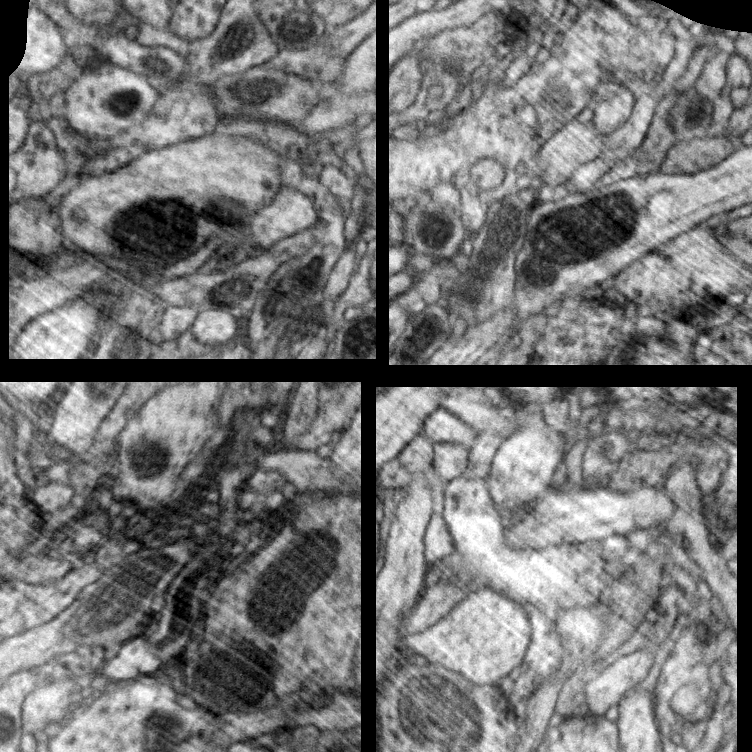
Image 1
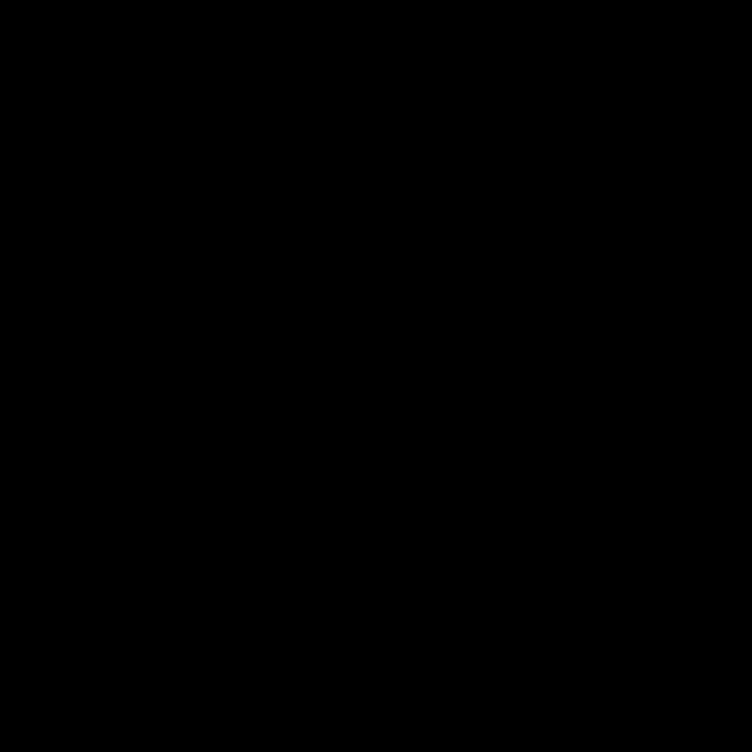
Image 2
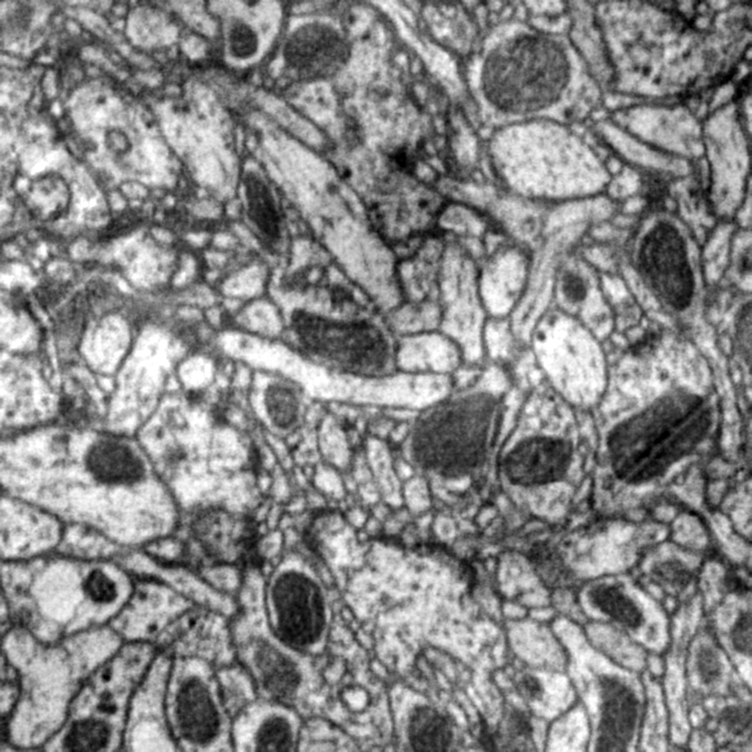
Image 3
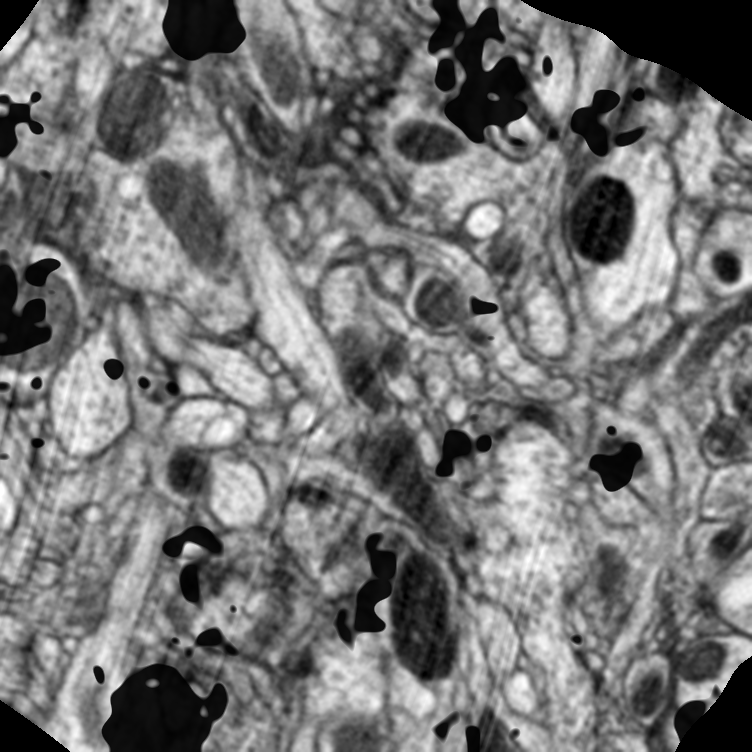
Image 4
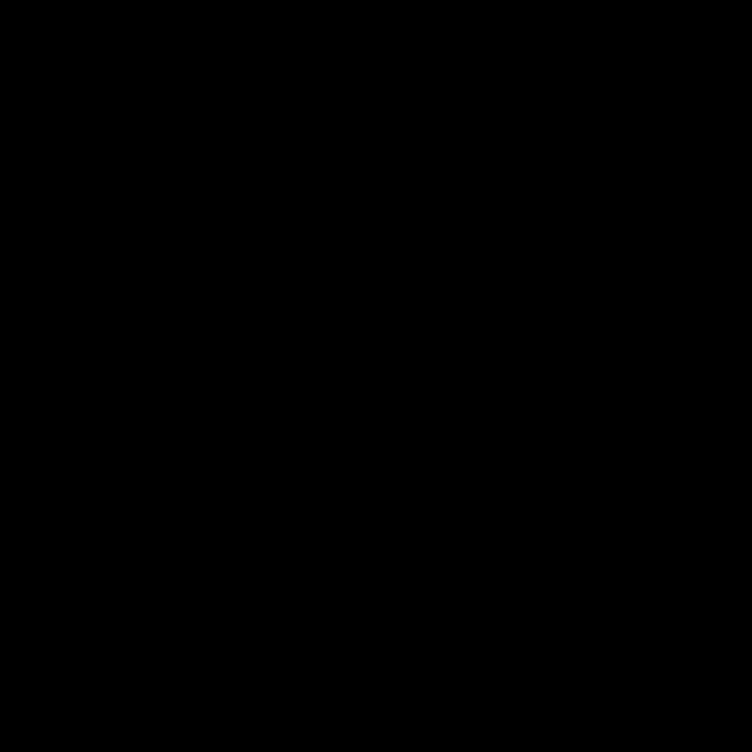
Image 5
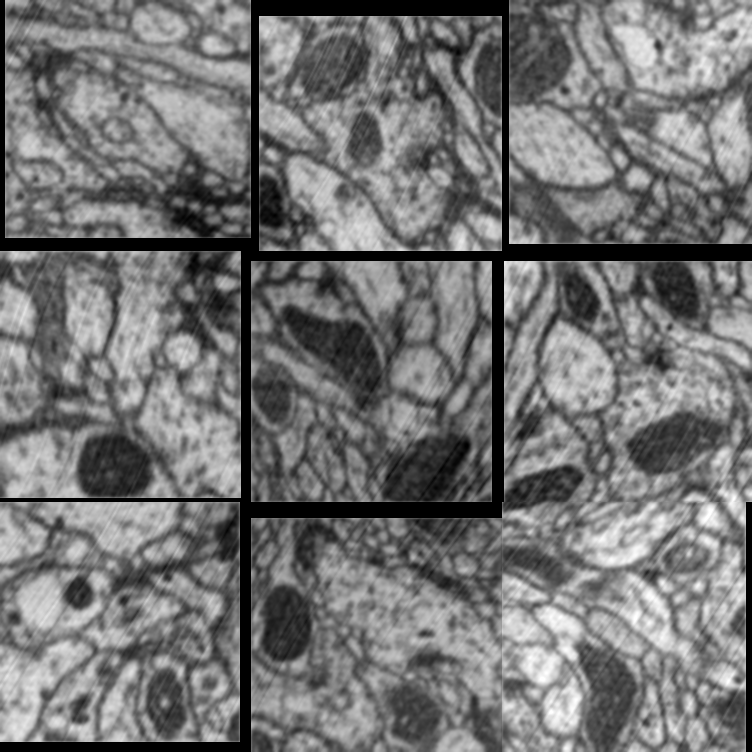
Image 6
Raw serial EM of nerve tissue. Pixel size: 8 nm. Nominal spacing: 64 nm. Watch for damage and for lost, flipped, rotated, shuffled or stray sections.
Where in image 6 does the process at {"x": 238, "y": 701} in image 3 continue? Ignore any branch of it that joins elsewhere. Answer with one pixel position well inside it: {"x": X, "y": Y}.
{"x": 209, "y": 684}

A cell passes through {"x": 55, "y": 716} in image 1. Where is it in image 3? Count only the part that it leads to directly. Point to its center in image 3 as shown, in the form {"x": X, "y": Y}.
{"x": 150, "y": 30}

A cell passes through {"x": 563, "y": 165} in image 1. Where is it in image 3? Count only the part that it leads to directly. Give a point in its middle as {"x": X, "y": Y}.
{"x": 535, "y": 644}

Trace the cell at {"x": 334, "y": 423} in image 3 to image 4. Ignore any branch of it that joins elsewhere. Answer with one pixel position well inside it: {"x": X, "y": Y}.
{"x": 438, "y": 381}

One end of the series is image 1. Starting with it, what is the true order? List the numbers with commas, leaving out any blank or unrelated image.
1, 4, 6, 3

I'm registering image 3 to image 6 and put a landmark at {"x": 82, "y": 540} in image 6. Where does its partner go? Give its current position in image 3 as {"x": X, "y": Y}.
{"x": 90, "y": 531}

